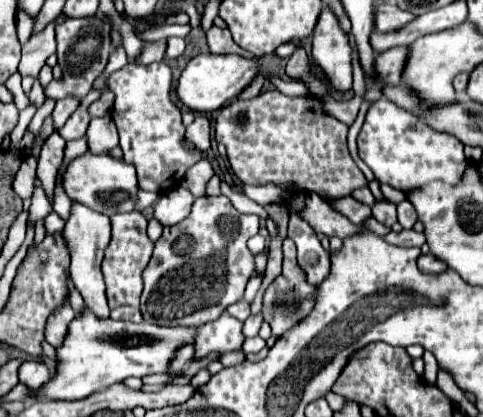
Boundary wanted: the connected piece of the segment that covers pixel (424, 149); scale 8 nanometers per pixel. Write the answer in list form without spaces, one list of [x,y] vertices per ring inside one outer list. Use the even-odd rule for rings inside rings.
[[[379,98],[367,112],[361,136],[357,136],[359,158],[371,168],[381,184],[389,184],[395,190],[411,192],[433,180],[443,180],[449,184],[459,184],[463,170],[467,168],[467,158],[463,154],[463,144],[451,136],[431,130],[411,112],[395,106],[387,98]]]

